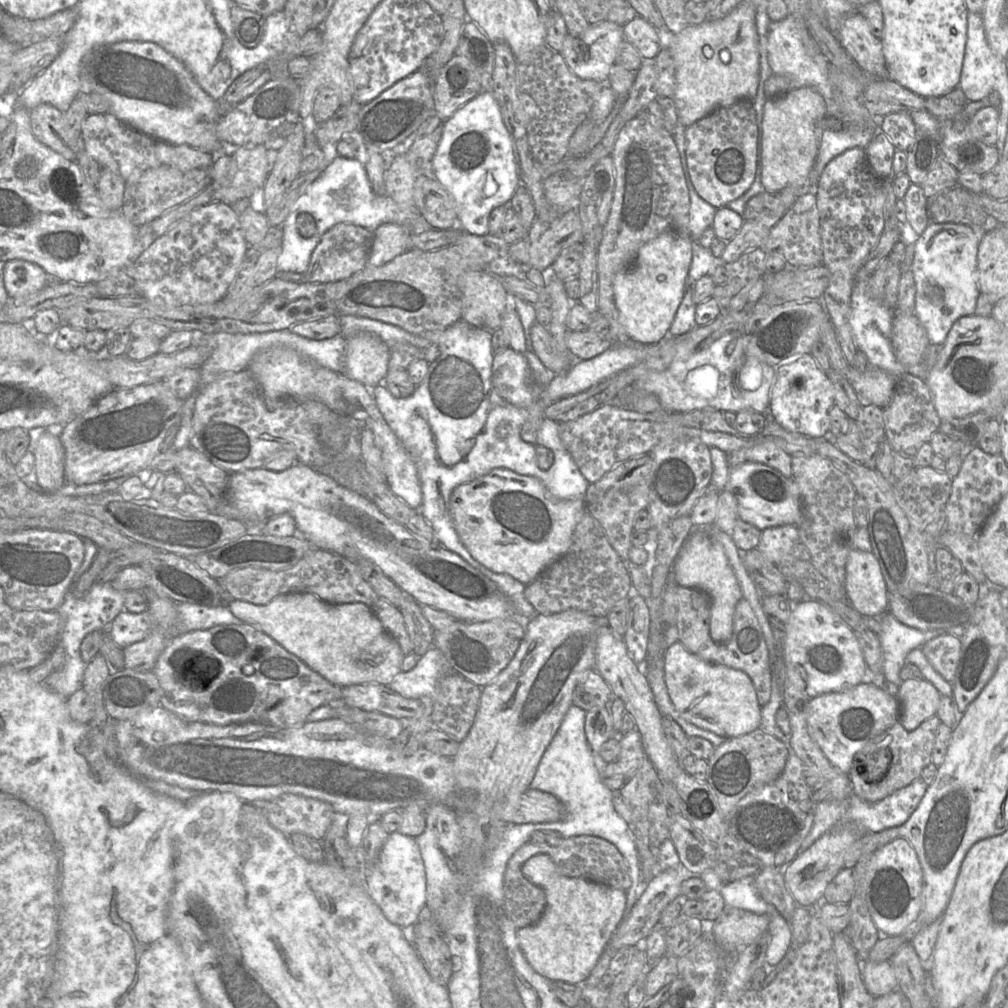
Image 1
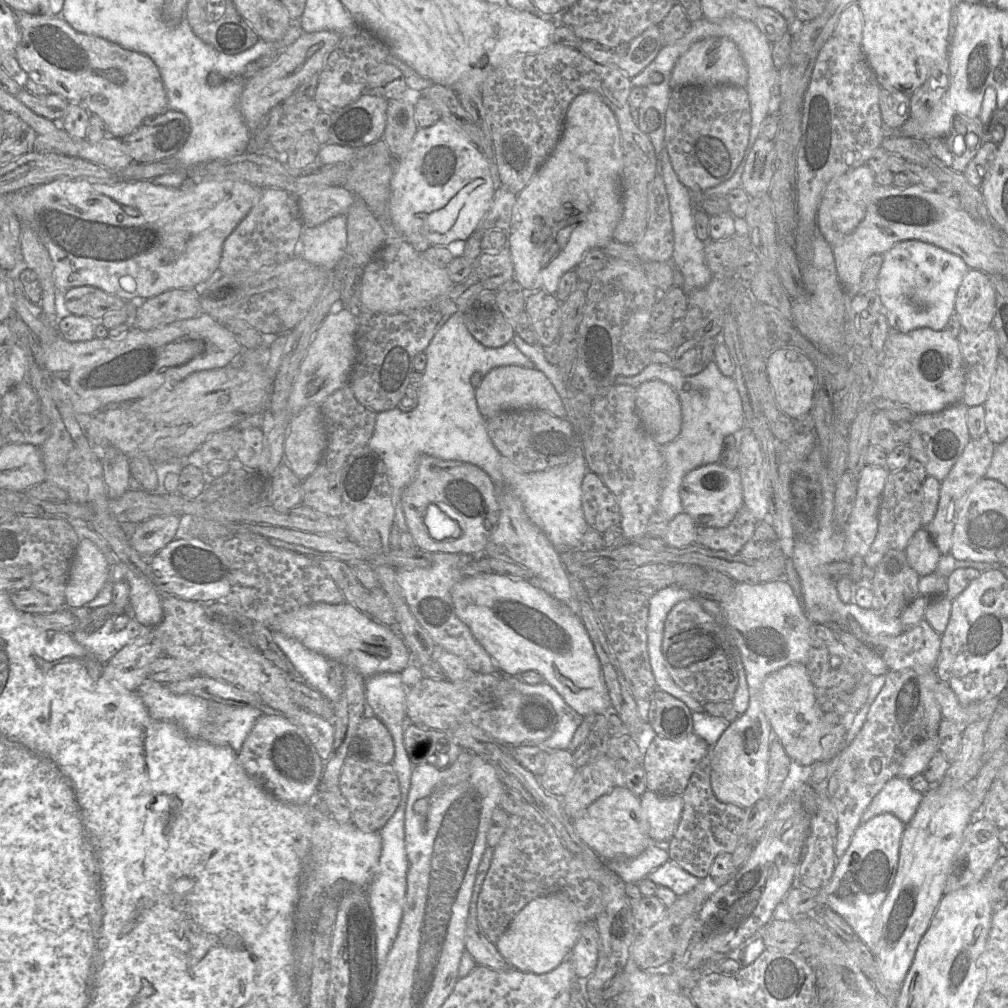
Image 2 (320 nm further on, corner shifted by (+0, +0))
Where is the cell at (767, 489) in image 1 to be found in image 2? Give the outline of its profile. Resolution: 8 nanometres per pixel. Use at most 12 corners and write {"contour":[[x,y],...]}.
{"contour":[[737,469],[688,472],[679,495],[698,526],[729,525],[744,504]]}

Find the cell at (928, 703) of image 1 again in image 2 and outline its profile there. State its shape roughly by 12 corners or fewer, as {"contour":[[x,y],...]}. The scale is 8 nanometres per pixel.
{"contour":[[936,685],[943,719],[962,726],[992,717],[998,698],[963,705],[950,686]]}

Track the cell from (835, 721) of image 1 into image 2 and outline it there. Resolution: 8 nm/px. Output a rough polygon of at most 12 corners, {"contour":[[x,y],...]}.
{"contour":[[803,663],[767,676],[773,736],[805,766],[836,757],[856,715],[822,711]]}

